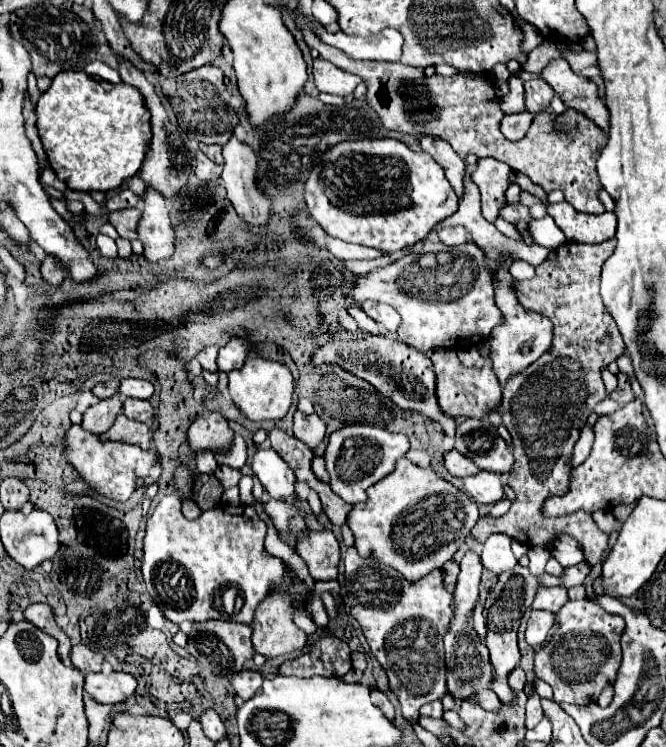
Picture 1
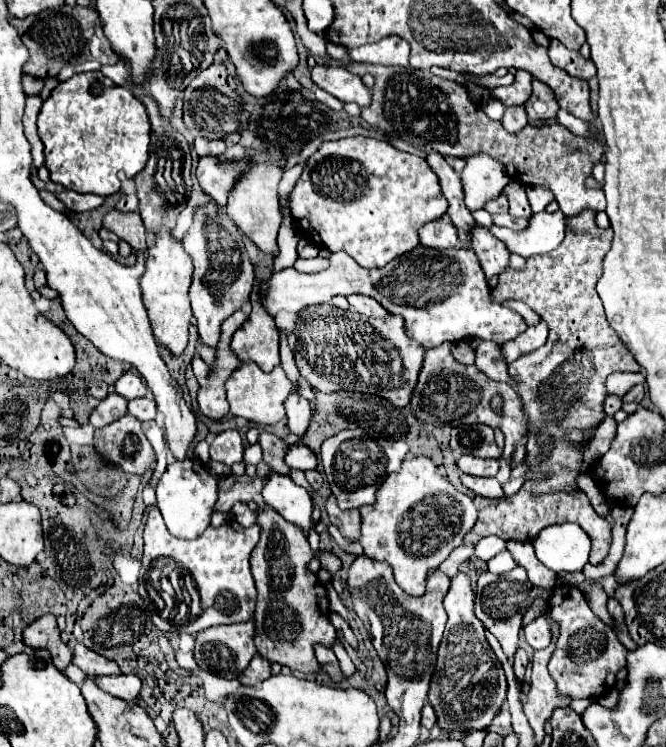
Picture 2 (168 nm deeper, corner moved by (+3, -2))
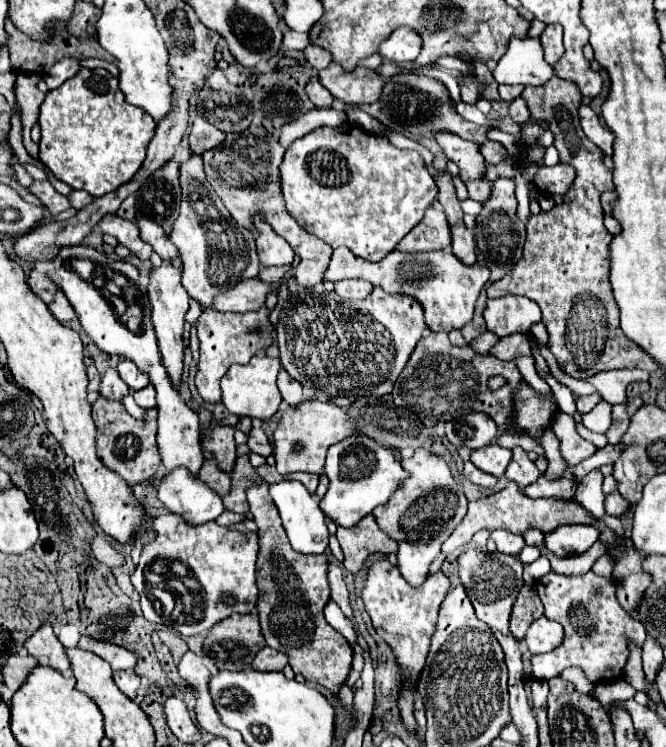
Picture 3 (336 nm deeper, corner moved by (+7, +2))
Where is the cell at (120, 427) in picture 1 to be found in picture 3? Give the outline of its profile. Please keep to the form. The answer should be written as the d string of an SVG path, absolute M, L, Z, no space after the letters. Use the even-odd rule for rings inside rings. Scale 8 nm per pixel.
M97 399L93 403L93 421L97 425L97 457L117 471L129 485L137 485L155 477L161 457L157 451L157 409L149 409L143 419L131 417L121 401Z

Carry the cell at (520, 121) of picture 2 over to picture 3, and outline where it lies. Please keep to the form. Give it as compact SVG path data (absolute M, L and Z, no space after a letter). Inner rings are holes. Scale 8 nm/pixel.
M517 97L515 101L511 101L509 115L511 115L513 121L517 121L519 125L529 123L529 119L531 119L531 113L529 113L529 109L527 109L527 103L525 103L521 97Z

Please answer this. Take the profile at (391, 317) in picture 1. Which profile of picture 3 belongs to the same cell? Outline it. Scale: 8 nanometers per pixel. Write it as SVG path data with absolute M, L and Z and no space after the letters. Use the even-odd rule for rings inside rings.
M341 279L335 283L335 293L349 301L349 299L365 299L371 293L373 285L365 283L363 279Z

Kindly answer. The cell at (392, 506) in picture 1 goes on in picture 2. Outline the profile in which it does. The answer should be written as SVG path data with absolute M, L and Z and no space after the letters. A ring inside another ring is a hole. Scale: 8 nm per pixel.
M407 457L401 463L401 471L387 475L385 483L377 489L377 499L373 505L365 505L361 511L361 545L369 559L377 559L383 563L389 563L399 587L419 597L425 593L425 581L427 573L435 567L439 567L449 553L463 543L463 537L467 531L473 529L473 523L477 519L477 509L473 505L473 499L461 491L457 491L445 477L435 473L435 465L427 457Z

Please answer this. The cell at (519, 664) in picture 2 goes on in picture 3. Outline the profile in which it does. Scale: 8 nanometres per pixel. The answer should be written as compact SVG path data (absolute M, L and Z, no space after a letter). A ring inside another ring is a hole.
M525 583L523 589L519 591L515 603L513 603L513 613L511 613L511 631L513 631L513 635L517 639L523 639L529 625L541 615L543 615L541 599L535 593L535 589Z

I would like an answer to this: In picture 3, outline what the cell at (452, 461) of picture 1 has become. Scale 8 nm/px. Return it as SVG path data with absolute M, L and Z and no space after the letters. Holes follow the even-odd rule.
M489 445L485 449L477 449L471 453L471 461L485 473L491 473L495 477L501 477L507 469L507 465L511 463L511 449L499 447L499 445Z

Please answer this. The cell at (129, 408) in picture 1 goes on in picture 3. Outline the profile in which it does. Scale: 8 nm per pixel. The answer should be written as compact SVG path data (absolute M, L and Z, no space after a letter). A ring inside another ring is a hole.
M149 383L145 389L135 391L133 397L135 397L135 403L137 403L139 407L143 407L143 409L151 409L151 407L157 405L157 401L155 401L155 391L153 391L153 385L151 385L151 383Z

